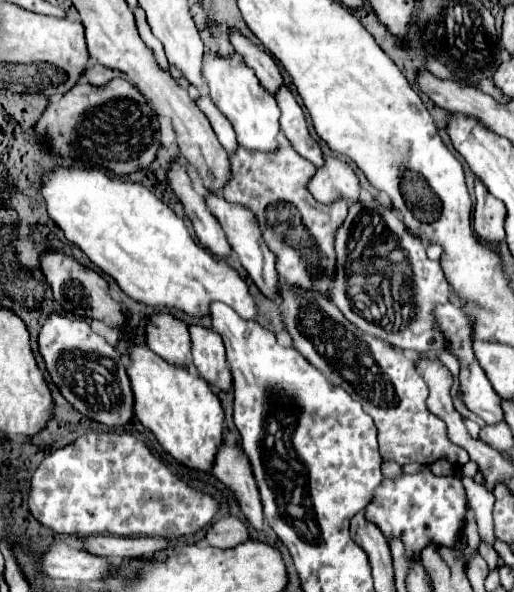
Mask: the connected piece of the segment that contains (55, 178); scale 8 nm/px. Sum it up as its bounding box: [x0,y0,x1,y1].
[42,167,258,321]

